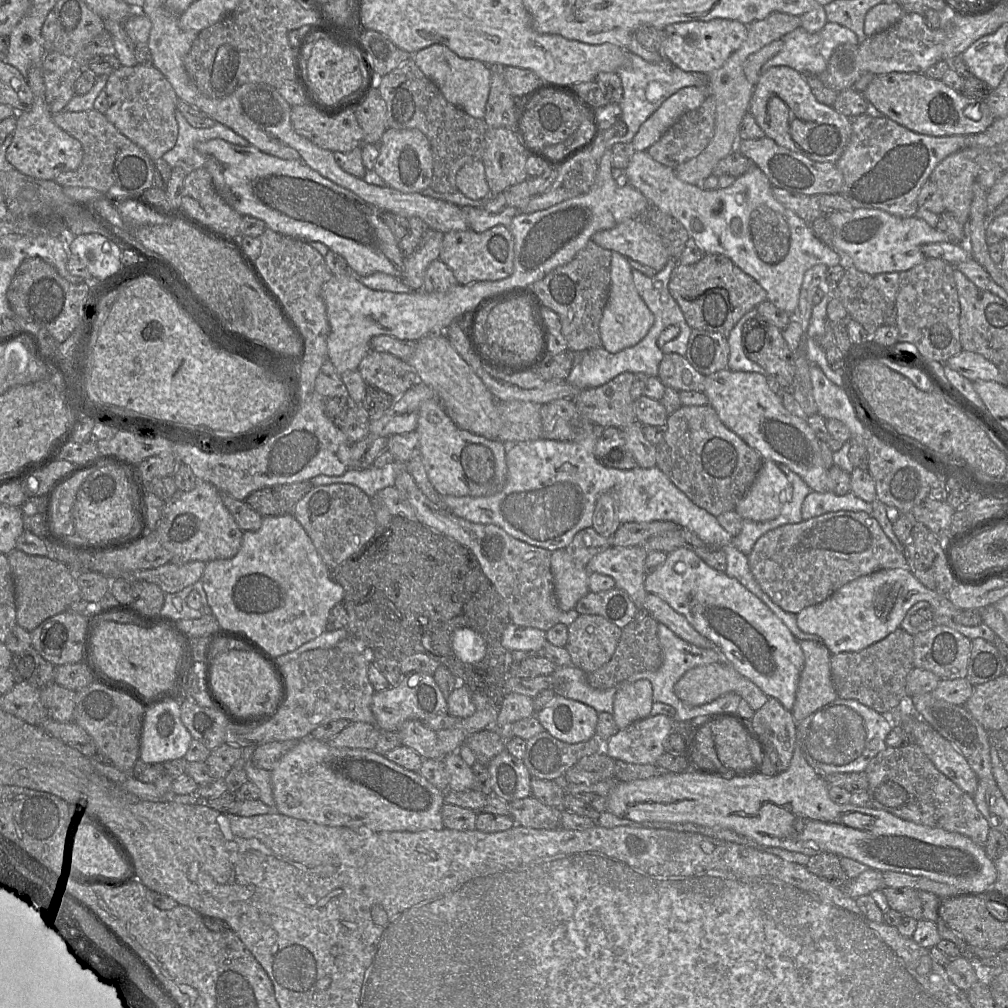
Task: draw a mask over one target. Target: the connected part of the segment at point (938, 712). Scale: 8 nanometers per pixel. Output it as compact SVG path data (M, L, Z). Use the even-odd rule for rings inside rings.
M931 692L916 694L910 698L914 705L915 712L955 746L966 758L979 779L994 779L990 757L991 733L972 716L964 705L955 705L937 699Z

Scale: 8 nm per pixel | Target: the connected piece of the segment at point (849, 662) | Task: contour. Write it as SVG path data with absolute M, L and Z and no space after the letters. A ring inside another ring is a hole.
M898 628L861 651L832 654L830 669L838 698L857 700L890 719L890 711L908 697L906 678L914 668L913 640L912 635Z

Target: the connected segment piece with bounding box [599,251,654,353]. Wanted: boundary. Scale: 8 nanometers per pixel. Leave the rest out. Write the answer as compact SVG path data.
M612 251L610 264L610 291L599 323L602 347L610 353L617 353L641 341L654 323L654 315L638 294L627 258Z

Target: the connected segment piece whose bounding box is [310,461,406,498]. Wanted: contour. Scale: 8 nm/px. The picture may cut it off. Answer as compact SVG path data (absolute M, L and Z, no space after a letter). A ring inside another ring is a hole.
M395 461L381 468L370 466L363 470L348 469L341 476L318 475L313 477L310 482L313 487L334 483L352 484L370 498L374 498L380 490L394 486L396 477L402 470L406 470L405 463Z

